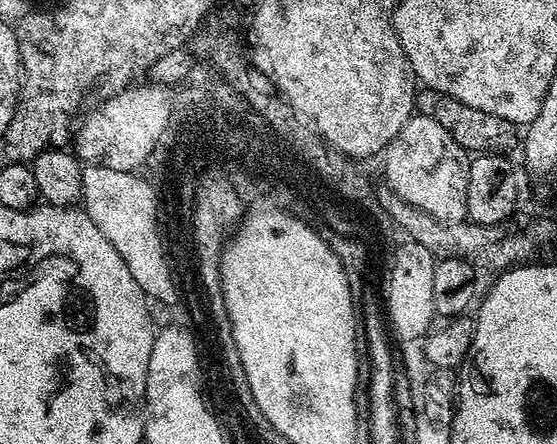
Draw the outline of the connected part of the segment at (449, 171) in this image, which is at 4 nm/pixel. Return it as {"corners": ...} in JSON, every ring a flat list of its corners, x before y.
{"corners":[[410,116,399,135,383,150,388,188,419,211,440,221,463,221,467,218,467,175,470,154,465,152,435,119]]}

